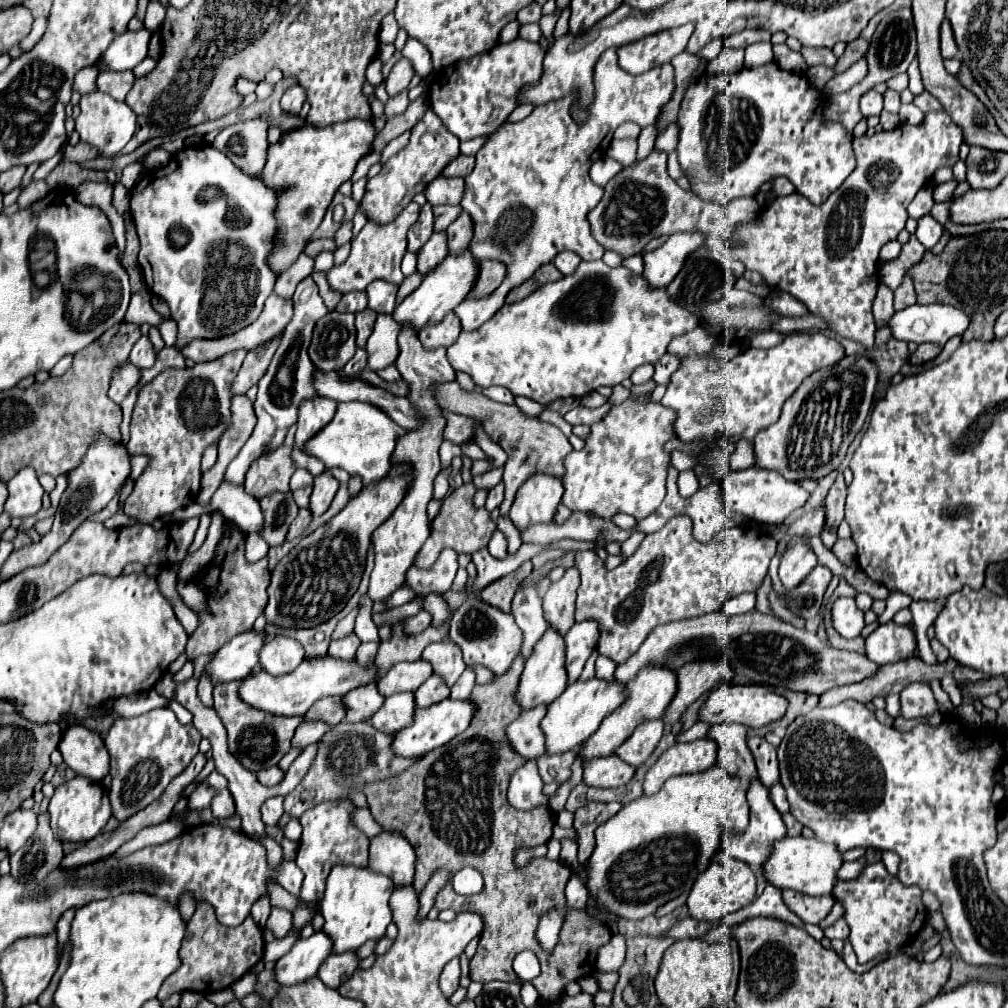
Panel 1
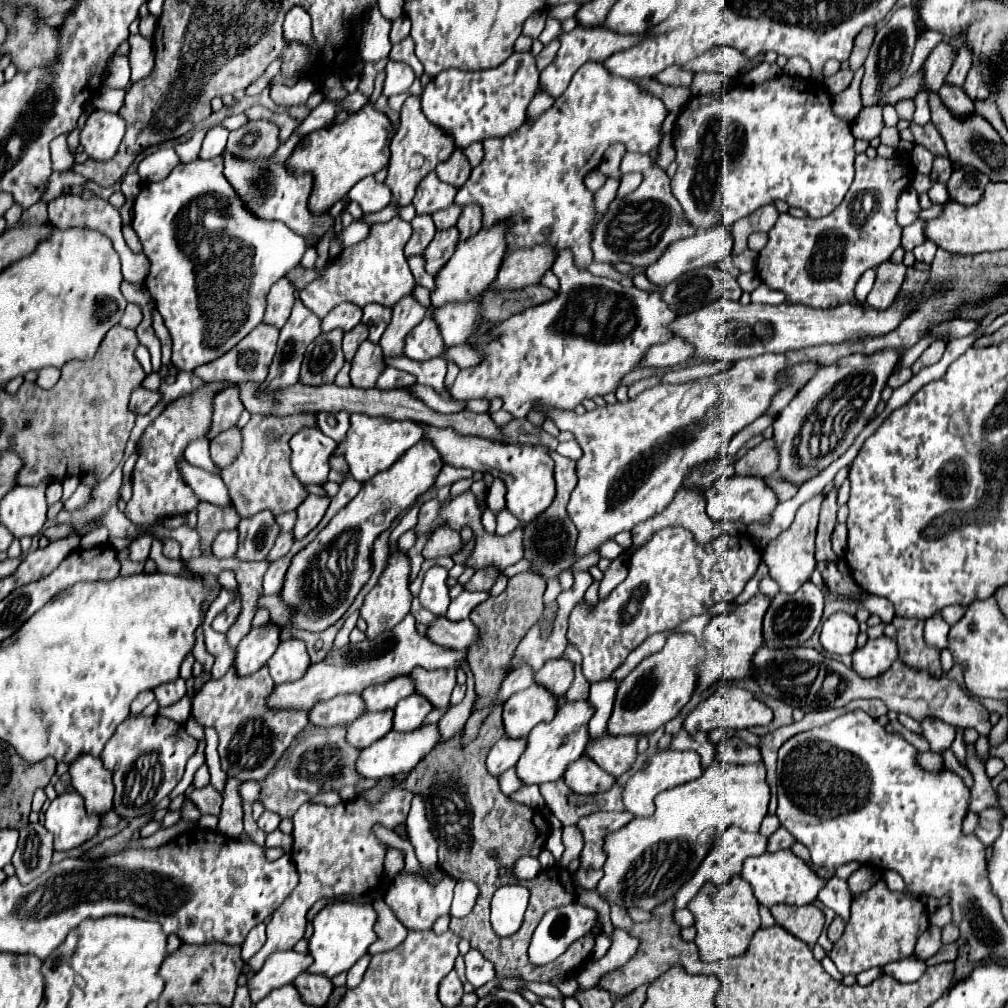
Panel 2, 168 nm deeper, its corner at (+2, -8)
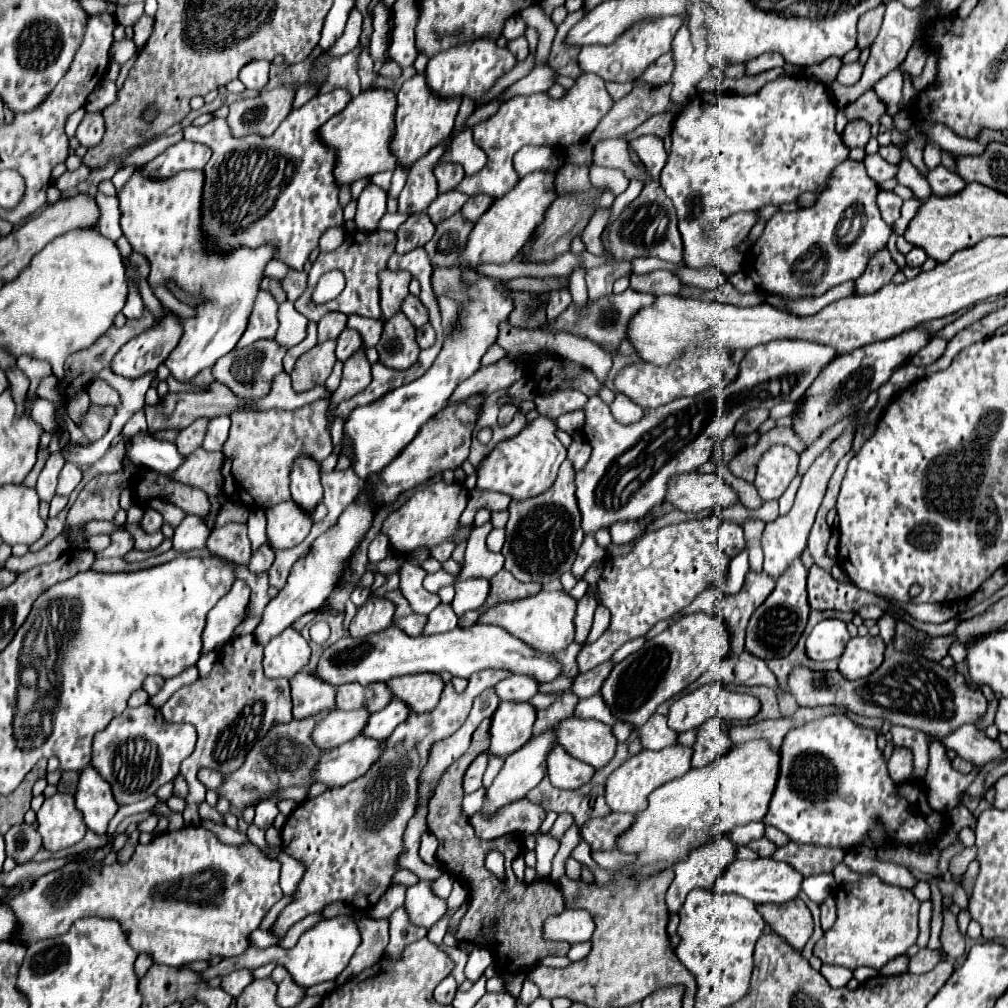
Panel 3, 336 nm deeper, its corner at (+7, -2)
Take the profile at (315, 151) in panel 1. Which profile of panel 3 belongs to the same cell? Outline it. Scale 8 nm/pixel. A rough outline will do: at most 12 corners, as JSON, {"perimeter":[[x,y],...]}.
{"perimeter":[[371,88],[321,130],[337,184],[395,170],[395,92]]}

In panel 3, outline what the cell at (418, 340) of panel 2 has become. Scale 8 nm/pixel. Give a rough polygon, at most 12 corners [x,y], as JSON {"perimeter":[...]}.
{"perimeter":[[401,312],[383,322],[375,348],[383,366],[407,370],[419,356]]}

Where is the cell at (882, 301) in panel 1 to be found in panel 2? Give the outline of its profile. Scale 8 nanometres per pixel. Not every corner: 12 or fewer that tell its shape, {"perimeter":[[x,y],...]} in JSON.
{"perimeter":[[884,262],[866,302],[888,308],[900,290],[906,266]]}

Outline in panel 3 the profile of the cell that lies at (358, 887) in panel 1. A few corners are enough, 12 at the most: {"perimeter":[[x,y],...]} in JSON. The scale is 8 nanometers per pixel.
{"perimeter":[[357,916],[315,924],[291,950],[251,948],[199,982],[277,962],[303,988],[335,980],[361,944]]}

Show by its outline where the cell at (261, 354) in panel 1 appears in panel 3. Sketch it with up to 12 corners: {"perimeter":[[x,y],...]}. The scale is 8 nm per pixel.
{"perimeter":[[199,418],[177,436],[181,456],[189,456],[205,438],[207,418]]}

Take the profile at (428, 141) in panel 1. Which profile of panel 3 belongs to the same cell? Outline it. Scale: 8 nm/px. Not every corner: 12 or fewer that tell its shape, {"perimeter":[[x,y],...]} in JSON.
{"perimeter":[[425,74],[397,94],[397,164],[409,168],[453,130],[461,98],[433,98]]}

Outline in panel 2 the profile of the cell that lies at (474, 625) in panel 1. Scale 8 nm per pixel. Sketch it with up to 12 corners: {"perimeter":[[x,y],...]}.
{"perimeter":[[442,616],[428,624],[438,646],[468,652],[480,642],[470,618],[452,622]]}

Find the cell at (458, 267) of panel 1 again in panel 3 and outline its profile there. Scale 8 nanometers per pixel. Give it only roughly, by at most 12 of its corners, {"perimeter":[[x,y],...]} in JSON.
{"perimeter":[[555,172],[521,178],[477,220],[461,264],[507,264],[559,194]]}

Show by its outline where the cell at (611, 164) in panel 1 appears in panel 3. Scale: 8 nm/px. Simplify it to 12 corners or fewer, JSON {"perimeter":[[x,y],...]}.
{"perimeter":[[591,166],[591,184],[626,190],[630,180],[617,169]]}

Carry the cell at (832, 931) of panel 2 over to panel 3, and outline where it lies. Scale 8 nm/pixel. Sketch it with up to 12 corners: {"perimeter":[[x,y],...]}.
{"perimeter":[[827,898],[819,904],[821,926],[829,930],[833,926],[835,900]]}

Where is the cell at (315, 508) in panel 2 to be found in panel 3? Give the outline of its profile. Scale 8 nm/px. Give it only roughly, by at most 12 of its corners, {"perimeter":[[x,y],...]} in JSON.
{"perimeter":[[295,502],[265,510],[273,550],[301,544],[313,520]]}

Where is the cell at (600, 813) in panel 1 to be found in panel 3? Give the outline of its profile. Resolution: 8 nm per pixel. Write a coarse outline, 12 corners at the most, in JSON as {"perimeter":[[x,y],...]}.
{"perimeter":[[611,812],[585,822],[581,836],[593,850],[617,848],[635,814]]}

